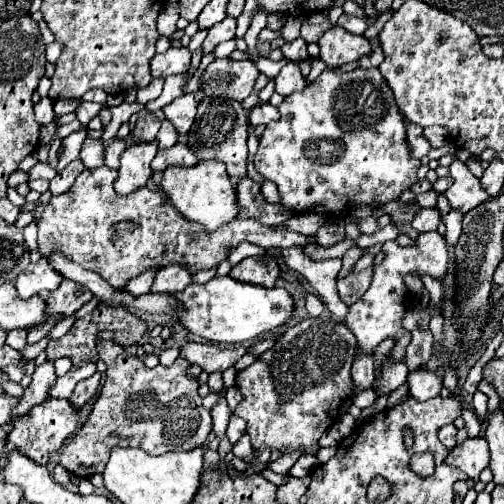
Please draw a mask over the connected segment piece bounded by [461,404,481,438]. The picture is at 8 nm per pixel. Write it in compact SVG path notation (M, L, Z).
M461 404L461 408L462 408L462 418L465 421L465 425L468 429L468 437L469 438L474 438L477 437L480 433L481 430L481 425L477 419L476 414L468 409L465 409L462 404Z

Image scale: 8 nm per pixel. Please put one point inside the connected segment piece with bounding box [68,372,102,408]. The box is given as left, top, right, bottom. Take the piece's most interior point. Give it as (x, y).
(85, 389)

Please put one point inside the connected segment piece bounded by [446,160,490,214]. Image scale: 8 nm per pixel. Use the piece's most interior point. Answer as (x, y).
(466, 193)

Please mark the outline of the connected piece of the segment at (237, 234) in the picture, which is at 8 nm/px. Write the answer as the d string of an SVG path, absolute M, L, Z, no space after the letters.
M100 166L96 170L84 170L68 192L60 194L60 196L52 196L48 204L38 206L34 210L34 218L38 220L40 254L62 252L76 264L84 266L86 270L100 274L106 282L110 282L114 288L120 290L126 286L126 282L130 278L138 276L146 268L162 268L170 262L182 264L182 266L190 268L192 272L216 268L222 260L228 258L230 250L234 250L244 240L258 244L266 250L288 248L288 246L306 246L306 244L318 246L316 236L304 236L294 230L264 226L264 224L258 224L258 220L254 220L254 218L248 218L248 220L234 218L230 224L224 224L216 232L202 232L202 224L190 224L190 220L184 220L184 216L180 212L176 212L176 208L172 204L166 204L166 196L162 196L160 190L148 190L146 186L142 186L128 196L116 194L116 190L114 190L116 178L118 178L118 170L110 170L108 166Z

